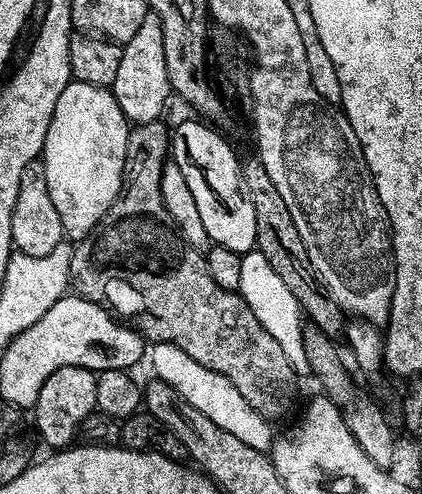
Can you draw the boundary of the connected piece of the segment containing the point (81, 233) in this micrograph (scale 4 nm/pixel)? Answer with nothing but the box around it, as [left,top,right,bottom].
[41,80,128,243]

